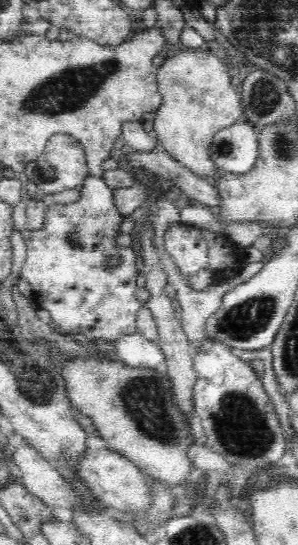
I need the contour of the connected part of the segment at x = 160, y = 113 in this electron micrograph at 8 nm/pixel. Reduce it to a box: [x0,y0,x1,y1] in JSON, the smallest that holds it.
[153,49,244,178]

